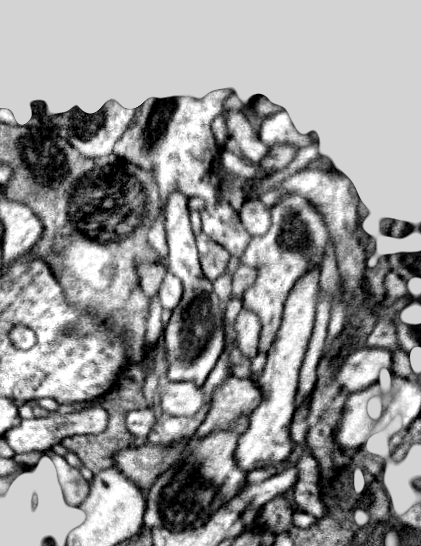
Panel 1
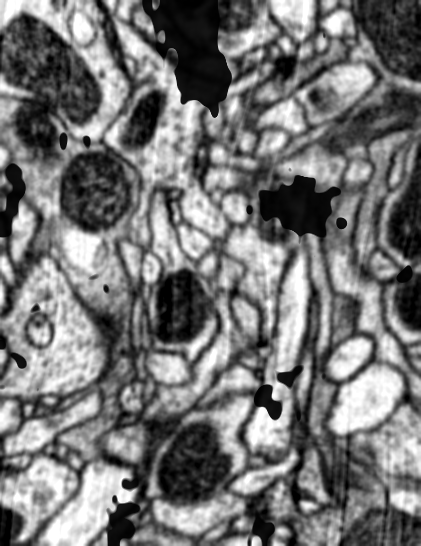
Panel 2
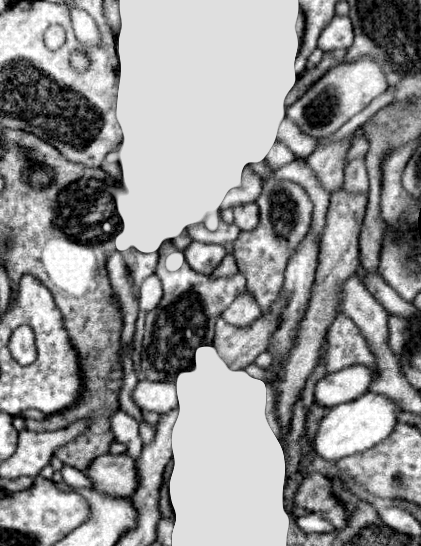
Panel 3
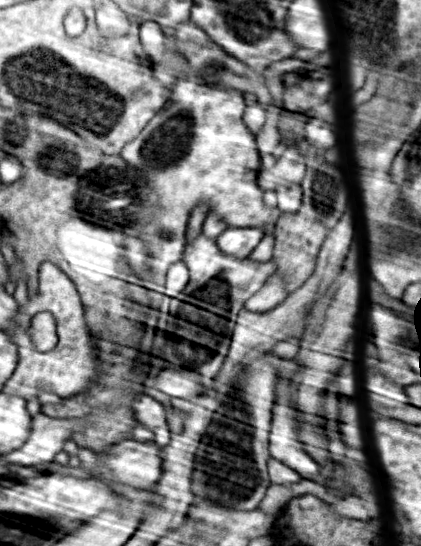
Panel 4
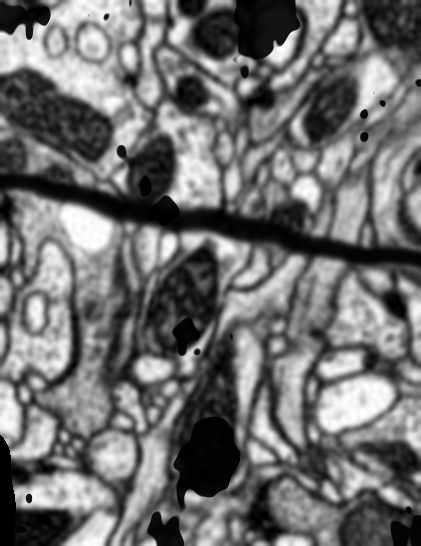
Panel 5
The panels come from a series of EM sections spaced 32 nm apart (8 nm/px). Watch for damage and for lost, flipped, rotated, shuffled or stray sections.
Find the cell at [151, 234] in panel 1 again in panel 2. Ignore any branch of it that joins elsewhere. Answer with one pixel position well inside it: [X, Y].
[159, 134]

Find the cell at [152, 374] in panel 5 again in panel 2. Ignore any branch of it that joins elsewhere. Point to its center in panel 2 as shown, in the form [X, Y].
[168, 369]

